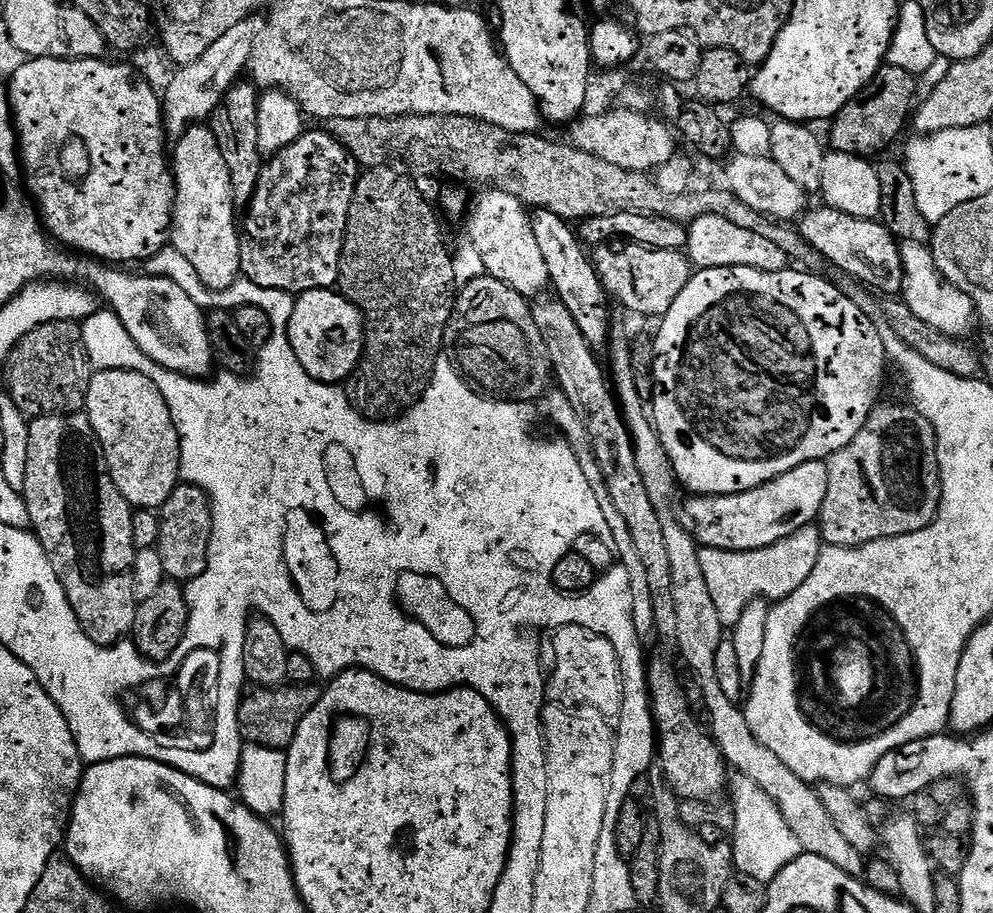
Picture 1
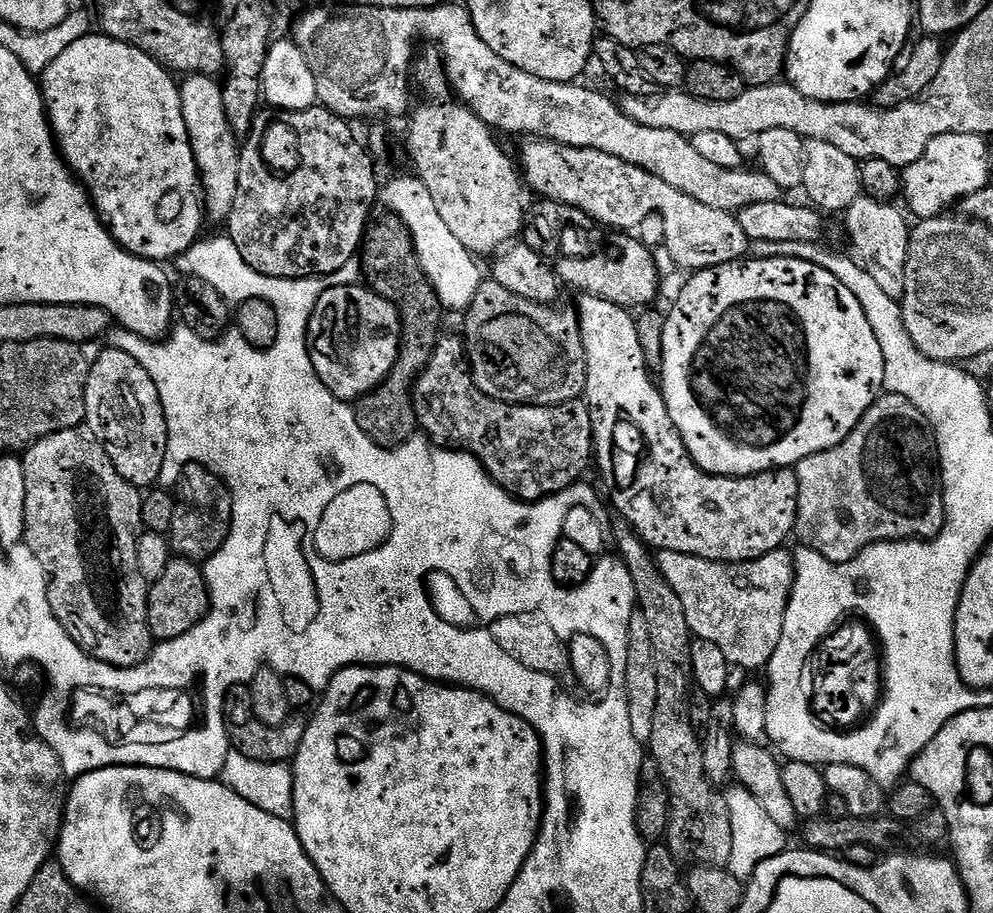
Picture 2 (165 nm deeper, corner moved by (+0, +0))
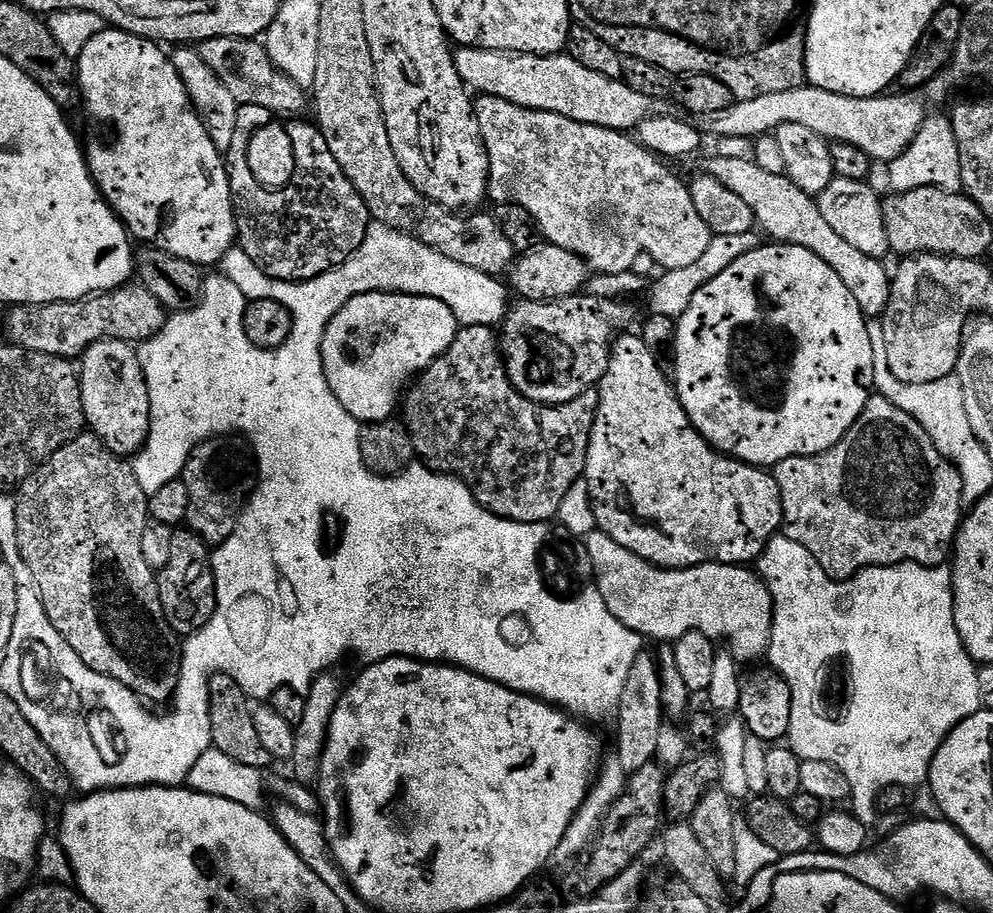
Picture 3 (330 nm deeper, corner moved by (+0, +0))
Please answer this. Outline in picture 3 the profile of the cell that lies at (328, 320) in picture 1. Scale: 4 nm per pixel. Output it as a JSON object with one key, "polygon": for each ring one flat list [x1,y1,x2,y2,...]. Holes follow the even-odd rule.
{"polygon":[[371,292,352,296,350,302,346,302,346,306,334,314,324,331,320,353,326,382,334,398,342,402,342,406,357,422,369,425,387,420,395,413,392,412,395,408,397,411,405,389,448,349,461,327,454,310,450,310,450,306,438,298,404,296,400,292]]}

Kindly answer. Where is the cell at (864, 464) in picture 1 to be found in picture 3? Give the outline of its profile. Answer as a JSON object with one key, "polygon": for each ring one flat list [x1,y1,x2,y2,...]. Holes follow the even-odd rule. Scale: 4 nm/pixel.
{"polygon":[[879,394,868,399,854,426,833,448,817,456,786,458,775,465,774,475,782,494,783,535,806,546,832,580,849,580,863,568,891,564,941,567,953,551,966,508,956,467,934,446,917,420]]}

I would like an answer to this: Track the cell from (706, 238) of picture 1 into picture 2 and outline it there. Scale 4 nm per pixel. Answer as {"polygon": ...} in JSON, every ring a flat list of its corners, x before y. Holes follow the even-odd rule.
{"polygon":[[535,138,529,139,525,144,528,145,521,150,520,160,518,156,518,168,522,173,523,183,527,187,529,184,537,192,537,197,576,207,584,211,597,225,605,224,608,228,636,228,651,212,657,212,664,219,663,247,670,254,670,258,674,258,677,269,717,268,723,264,743,261,749,255,750,241,746,238,746,234,742,234,742,226,733,213,714,210,711,206,702,206,702,202,694,202,694,198,674,190,674,186,666,186,662,178,593,148,575,148,565,144,555,144,553,140]]}

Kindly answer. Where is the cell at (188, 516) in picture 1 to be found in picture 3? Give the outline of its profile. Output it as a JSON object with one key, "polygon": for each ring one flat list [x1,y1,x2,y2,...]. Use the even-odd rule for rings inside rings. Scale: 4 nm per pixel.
{"polygon":[[225,434,204,440,184,463,182,478,186,482,186,491,190,493,187,527,194,534,201,536,205,544,209,546,218,546,222,542,226,542,226,538,230,538,234,534,234,526,238,526,242,510,247,504,249,496,252,495,258,479,258,465,254,459,251,444,239,434]]}

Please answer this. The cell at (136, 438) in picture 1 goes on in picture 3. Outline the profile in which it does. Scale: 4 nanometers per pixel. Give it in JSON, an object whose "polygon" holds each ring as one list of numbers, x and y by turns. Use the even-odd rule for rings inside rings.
{"polygon":[[100,340,85,350,82,363,78,375,85,425,117,456,135,457,147,442,150,428,150,394,137,349,121,340]]}

